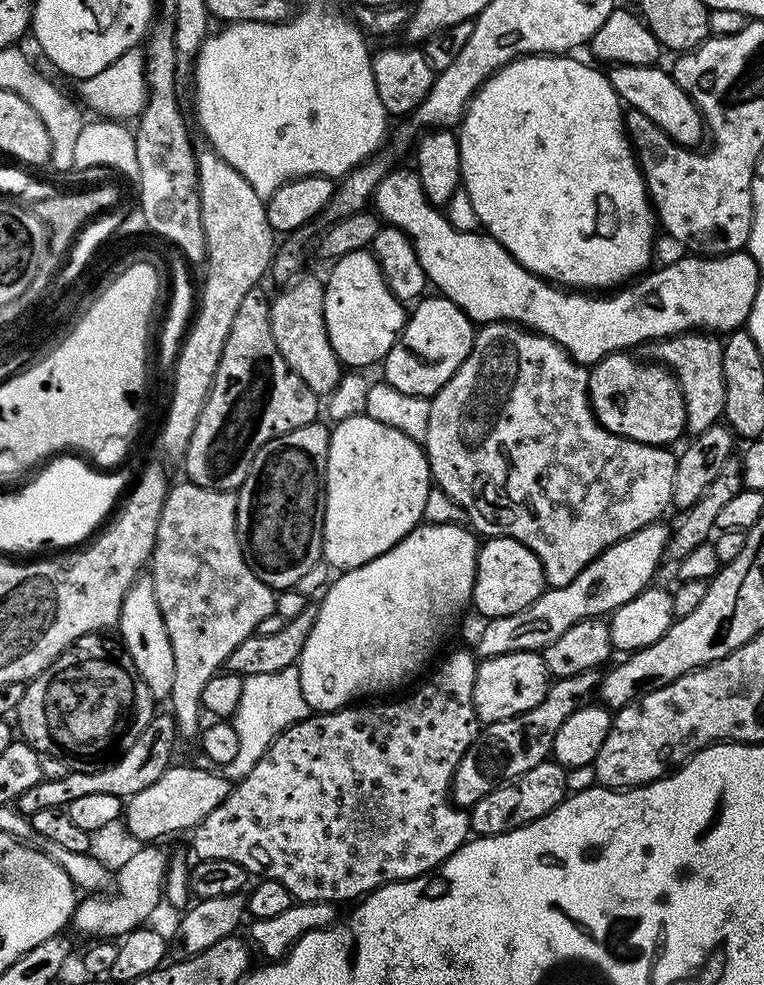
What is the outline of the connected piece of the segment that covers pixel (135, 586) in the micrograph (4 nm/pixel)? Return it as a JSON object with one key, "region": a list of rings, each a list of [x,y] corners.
{"region":[[[141,578],[130,586],[122,602],[119,628],[118,639],[126,654],[130,654],[134,670],[138,670],[142,682],[146,682],[146,690],[150,690],[153,701],[167,701],[174,690],[174,646],[170,646],[170,634],[166,634],[166,622],[162,622],[162,610],[158,610],[151,579]]]}

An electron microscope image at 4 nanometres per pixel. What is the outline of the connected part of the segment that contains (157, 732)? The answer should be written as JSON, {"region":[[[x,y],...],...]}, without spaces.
{"region":[[[153,715],[151,722],[142,730],[138,742],[130,746],[130,750],[122,753],[113,764],[107,764],[104,768],[99,768],[93,772],[74,772],[69,771],[66,778],[54,778],[53,780],[42,779],[38,786],[30,786],[20,798],[15,802],[15,809],[24,816],[31,818],[38,814],[38,810],[50,810],[51,808],[67,809],[74,798],[82,798],[85,794],[114,794],[121,798],[131,798],[146,786],[158,782],[162,774],[173,763],[172,751],[176,748],[178,733],[176,731],[176,721],[171,715]]]}

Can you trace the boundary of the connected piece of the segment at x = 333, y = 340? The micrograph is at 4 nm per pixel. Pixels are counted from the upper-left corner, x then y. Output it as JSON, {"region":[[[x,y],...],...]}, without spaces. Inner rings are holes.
{"region":[[[371,251],[351,252],[331,265],[332,273],[324,284],[324,321],[326,334],[330,334],[330,346],[338,354],[341,365],[352,368],[364,368],[367,364],[379,365],[384,355],[392,349],[400,337],[406,319],[405,305],[390,290],[382,270]]]}

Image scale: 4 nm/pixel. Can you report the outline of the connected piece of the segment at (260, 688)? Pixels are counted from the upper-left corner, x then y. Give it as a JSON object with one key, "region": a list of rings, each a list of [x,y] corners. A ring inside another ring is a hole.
{"region":[[[299,667],[278,670],[278,674],[254,674],[244,677],[242,702],[234,723],[238,730],[238,761],[245,769],[253,768],[265,756],[268,748],[285,730],[308,719],[310,709],[302,694]]]}

